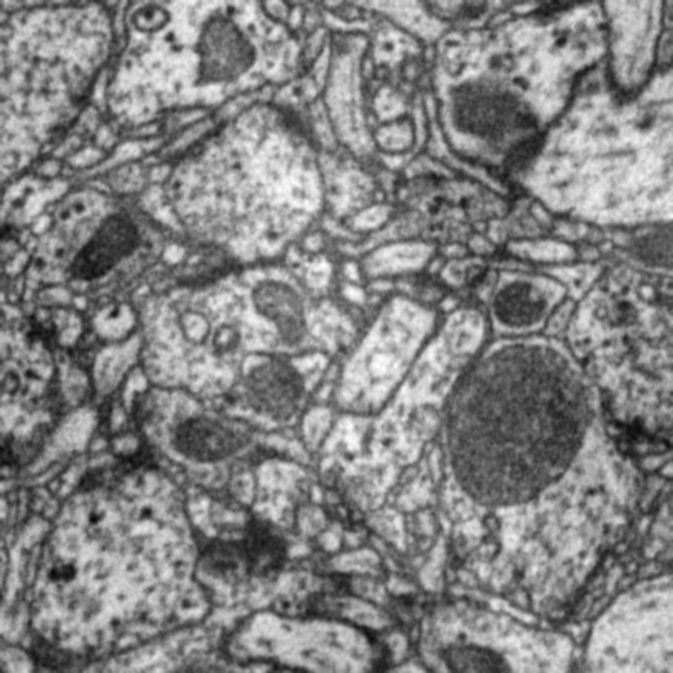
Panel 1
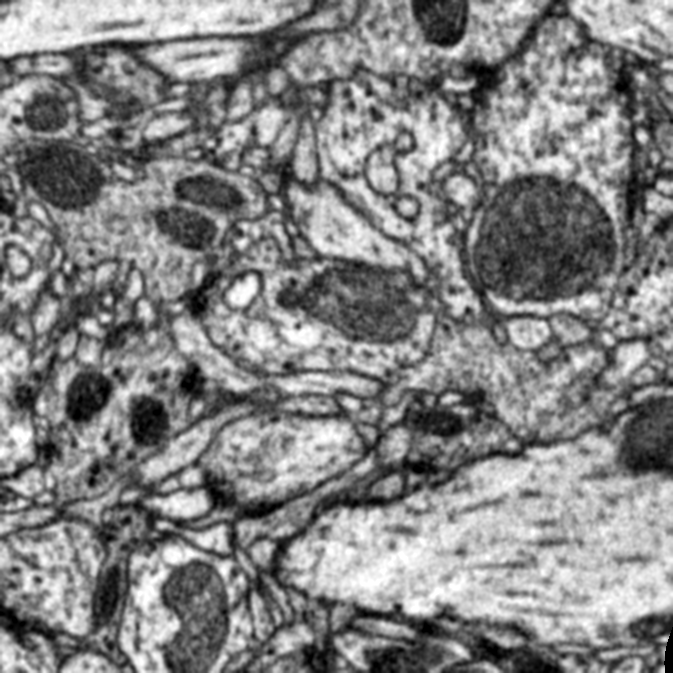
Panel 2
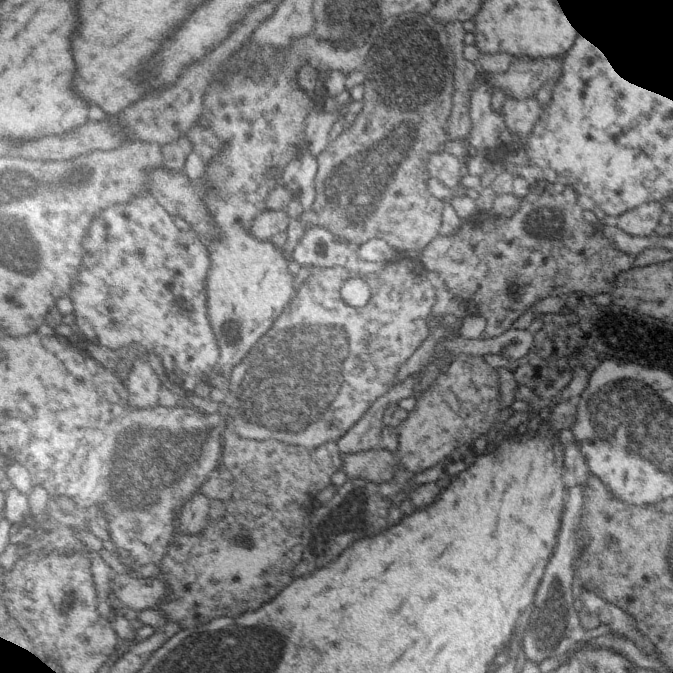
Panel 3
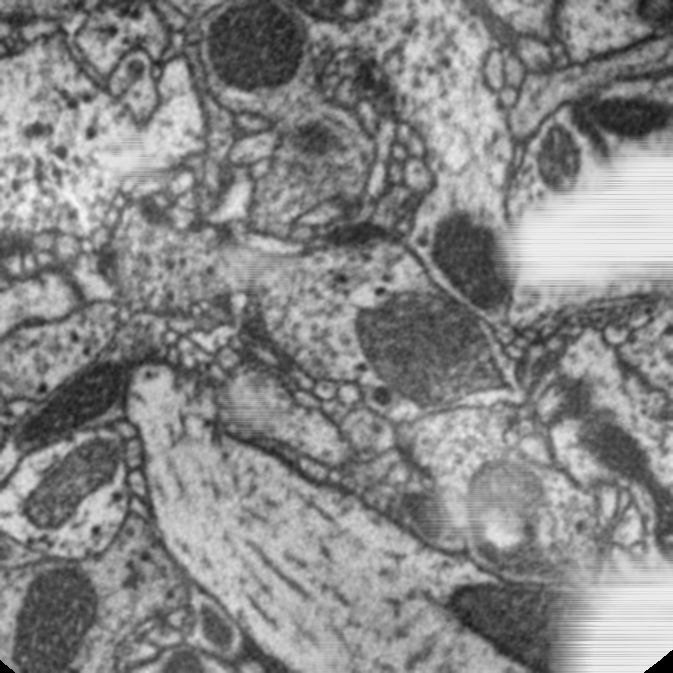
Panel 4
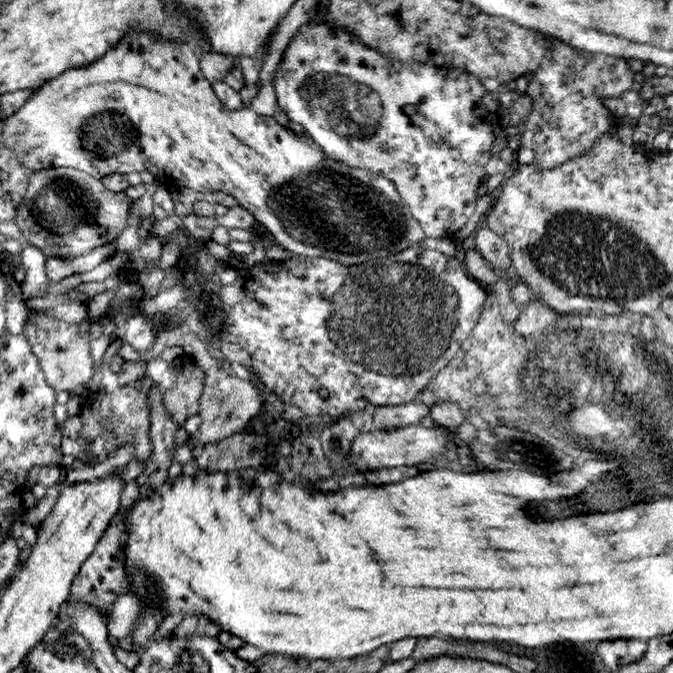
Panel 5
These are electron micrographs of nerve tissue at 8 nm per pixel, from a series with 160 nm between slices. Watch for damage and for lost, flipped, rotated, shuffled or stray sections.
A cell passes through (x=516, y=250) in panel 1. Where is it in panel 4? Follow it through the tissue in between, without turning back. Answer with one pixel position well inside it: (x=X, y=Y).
(x=630, y=531)

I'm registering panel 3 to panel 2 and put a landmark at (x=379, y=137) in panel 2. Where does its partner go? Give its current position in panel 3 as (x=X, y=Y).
(x=156, y=286)

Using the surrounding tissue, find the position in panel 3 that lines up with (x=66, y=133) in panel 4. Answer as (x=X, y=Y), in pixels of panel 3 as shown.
(x=600, y=111)

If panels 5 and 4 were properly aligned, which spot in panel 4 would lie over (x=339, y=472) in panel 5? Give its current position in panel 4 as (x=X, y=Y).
(x=279, y=423)

